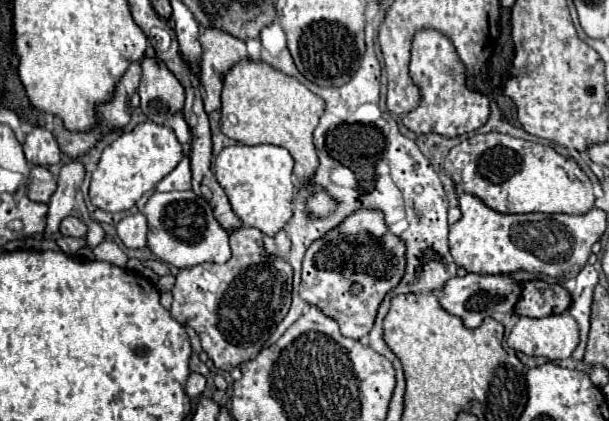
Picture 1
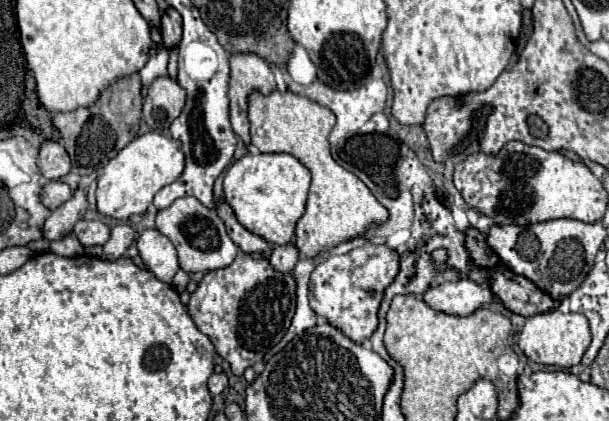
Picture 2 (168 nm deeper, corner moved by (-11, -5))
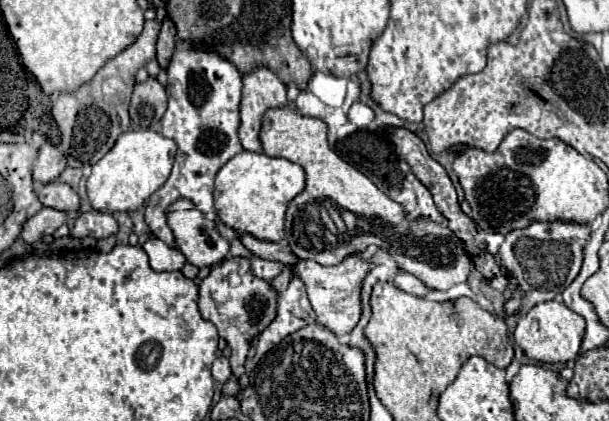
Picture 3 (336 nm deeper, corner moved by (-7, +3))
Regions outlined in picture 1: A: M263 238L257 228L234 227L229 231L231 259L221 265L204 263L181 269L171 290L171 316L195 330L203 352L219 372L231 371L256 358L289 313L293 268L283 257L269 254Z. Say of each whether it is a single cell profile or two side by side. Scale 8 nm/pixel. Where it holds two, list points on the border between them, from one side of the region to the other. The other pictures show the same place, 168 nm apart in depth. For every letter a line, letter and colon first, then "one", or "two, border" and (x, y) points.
A: one

